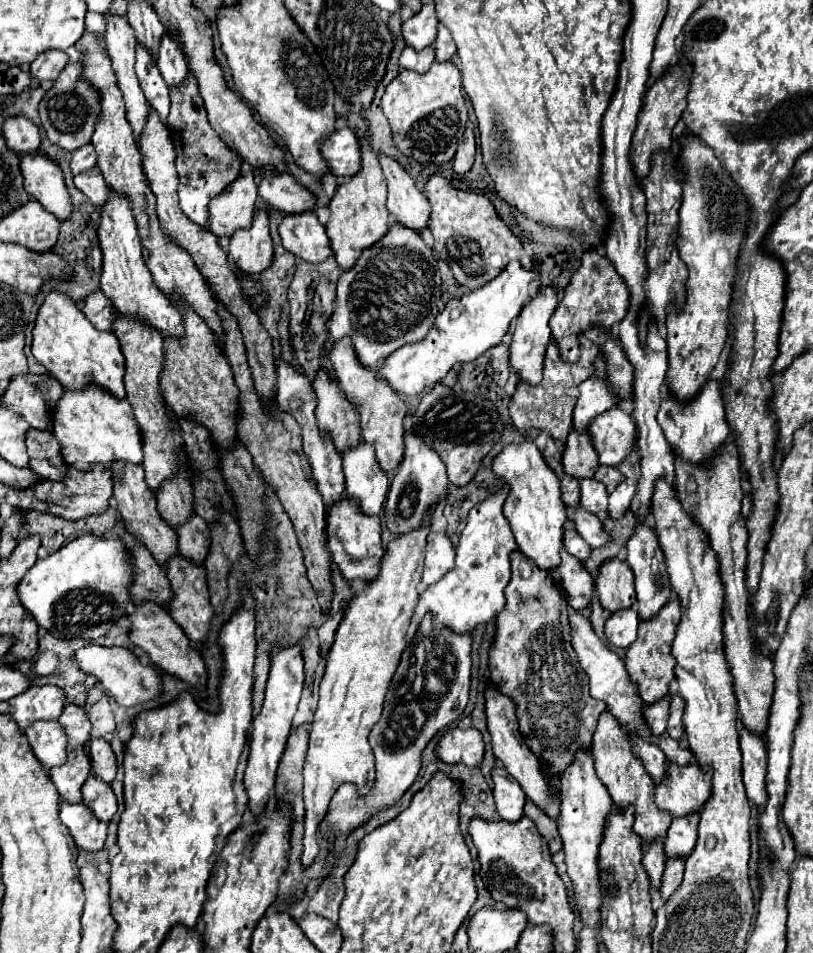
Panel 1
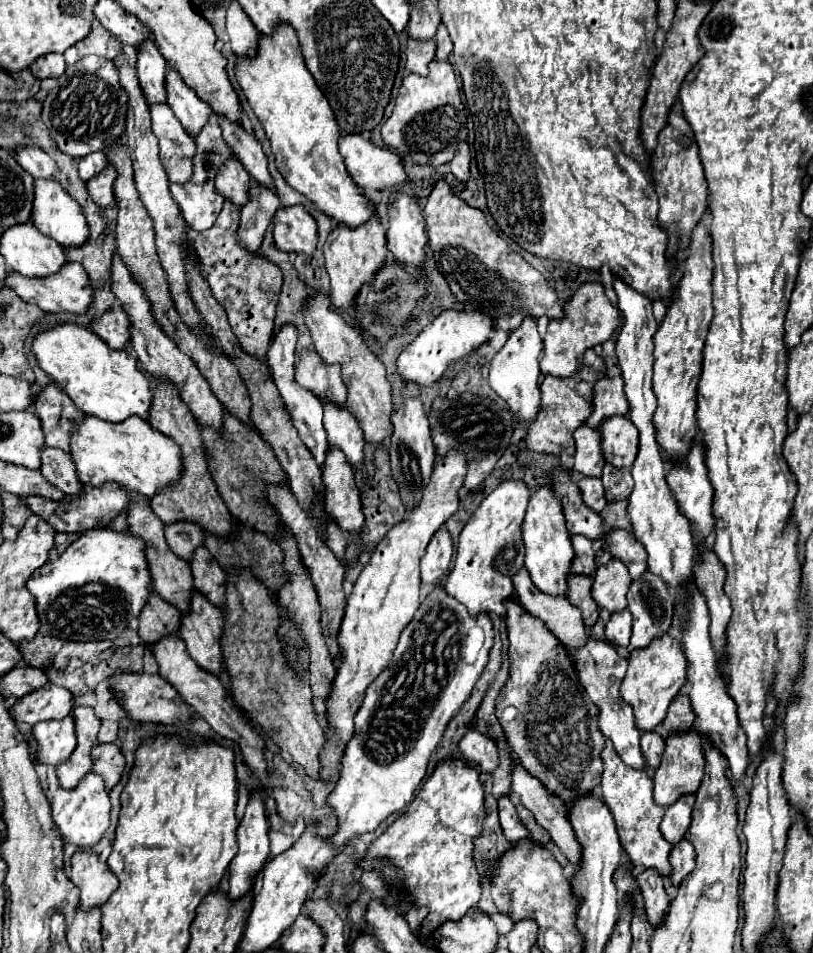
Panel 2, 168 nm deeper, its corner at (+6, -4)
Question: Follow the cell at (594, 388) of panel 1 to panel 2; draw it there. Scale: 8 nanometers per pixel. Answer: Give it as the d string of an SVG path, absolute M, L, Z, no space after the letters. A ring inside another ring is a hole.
M603 377L595 383L593 389L593 413L587 419L589 427L599 427L603 419L613 415L627 415L629 403L623 391L623 379L621 377Z

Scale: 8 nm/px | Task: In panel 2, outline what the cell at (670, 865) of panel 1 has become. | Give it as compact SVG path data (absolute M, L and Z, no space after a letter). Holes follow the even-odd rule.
M681 839L677 845L673 845L669 861L671 861L671 867L673 867L671 881L677 887L683 881L683 877L687 873L691 873L693 867L695 867L695 851L693 851L691 843L687 839Z

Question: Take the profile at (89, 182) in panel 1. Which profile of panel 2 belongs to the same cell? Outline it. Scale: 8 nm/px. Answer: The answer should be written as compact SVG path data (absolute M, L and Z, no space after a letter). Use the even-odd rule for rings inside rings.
M107 167L103 173L87 181L87 191L93 197L93 201L99 203L101 207L115 207L113 183L115 183L115 169Z

